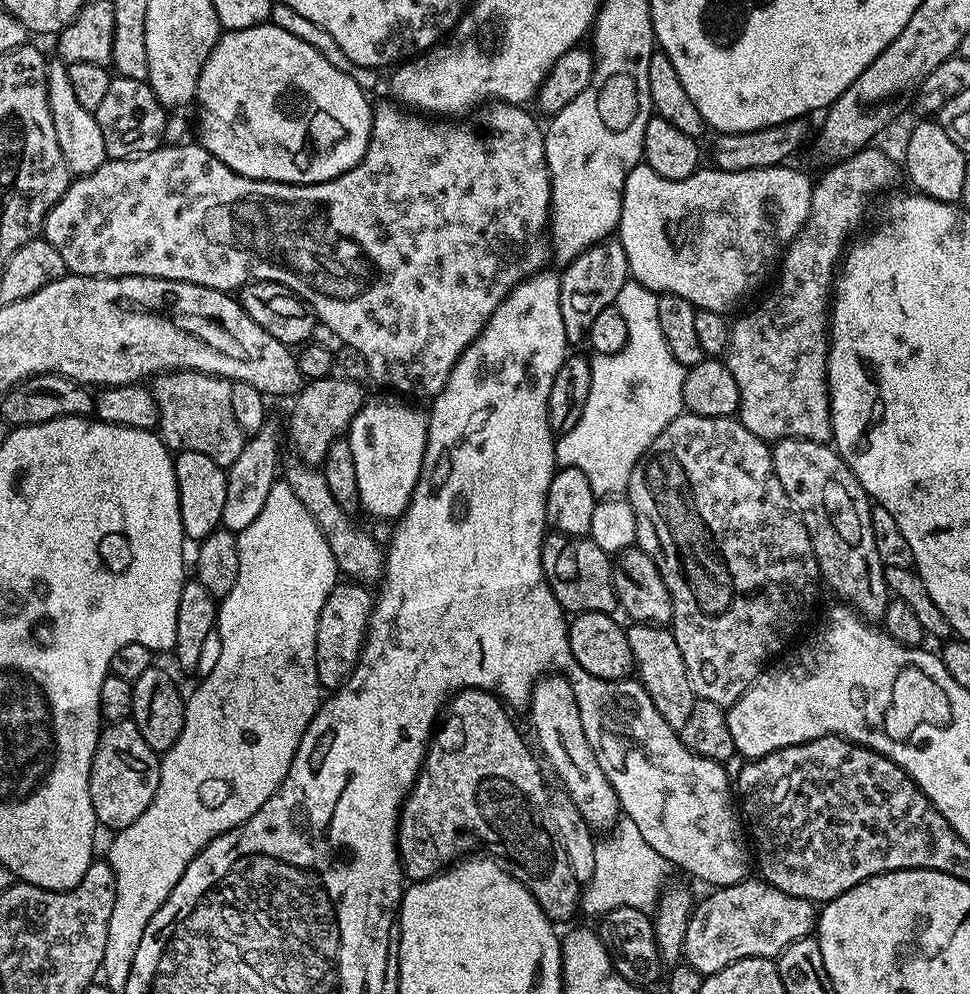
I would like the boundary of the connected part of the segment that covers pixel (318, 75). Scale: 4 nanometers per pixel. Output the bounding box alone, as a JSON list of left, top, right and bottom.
[195,22,374,184]

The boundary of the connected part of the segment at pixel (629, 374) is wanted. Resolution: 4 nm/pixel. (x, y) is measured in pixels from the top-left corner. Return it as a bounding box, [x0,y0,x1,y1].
[556,279,686,498]

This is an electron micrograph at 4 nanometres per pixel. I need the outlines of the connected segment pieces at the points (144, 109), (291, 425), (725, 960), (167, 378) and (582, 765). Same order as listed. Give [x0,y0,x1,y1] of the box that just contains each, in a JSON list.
[[95,76,166,160],[286,380,366,466],[682,878,818,977],[151,370,246,470],[531,674,622,830]]

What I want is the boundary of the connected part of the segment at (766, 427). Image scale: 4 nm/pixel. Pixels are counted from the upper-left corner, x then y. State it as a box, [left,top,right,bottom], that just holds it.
[726,146,898,442]

